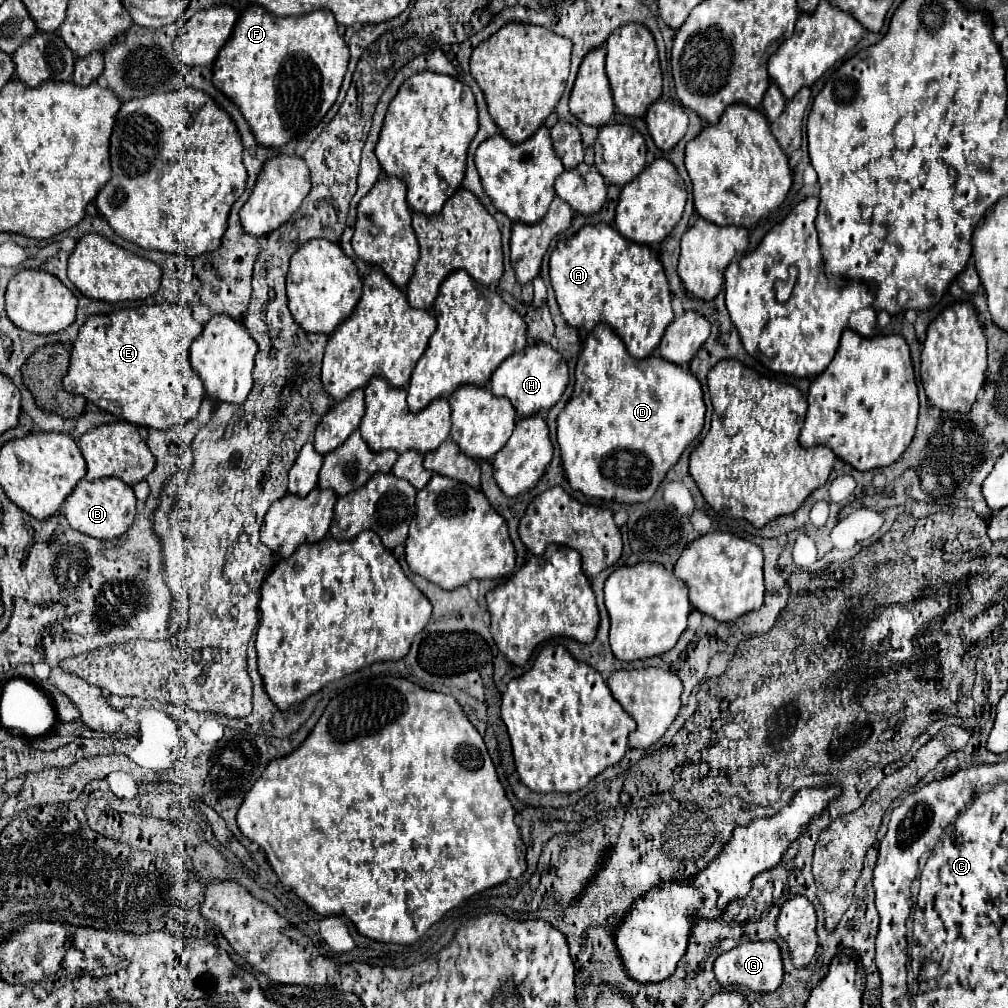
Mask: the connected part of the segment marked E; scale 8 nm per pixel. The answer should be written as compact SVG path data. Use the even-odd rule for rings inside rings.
M153 304L139 306L107 316L91 316L79 330L79 336L71 350L71 366L63 378L63 386L71 394L85 396L89 402L99 402L101 410L127 420L133 426L147 426L167 430L171 426L193 420L205 398L203 382L191 370L189 348L191 342L203 332L203 326L193 318L191 306L177 304Z

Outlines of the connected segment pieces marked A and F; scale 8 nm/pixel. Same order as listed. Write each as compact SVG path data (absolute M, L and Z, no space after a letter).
M607 224L583 226L575 236L563 238L557 242L551 252L551 284L557 294L557 302L561 314L567 324L573 328L593 330L599 322L609 324L619 338L623 338L627 350L631 350L633 358L649 358L653 350L659 346L665 328L673 320L671 310L671 290L667 276L659 258L649 250L649 246L635 246L635 242L627 242L615 228Z
M251 6L213 64L213 84L237 104L259 144L281 148L323 120L337 100L347 64L349 48L329 10L277 18L261 6Z

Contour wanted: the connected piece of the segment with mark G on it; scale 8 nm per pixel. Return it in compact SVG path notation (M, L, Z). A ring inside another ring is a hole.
M757 940L735 946L729 952L723 952L715 960L715 976L725 986L745 986L755 992L775 992L783 980L783 958L781 948L775 940Z

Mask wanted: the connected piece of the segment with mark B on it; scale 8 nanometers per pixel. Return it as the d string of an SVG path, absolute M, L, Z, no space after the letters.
M83 478L79 482L79 486L67 498L67 502L63 506L63 514L75 530L79 530L87 536L93 536L97 540L115 540L131 528L135 514L137 514L135 504L137 504L135 494L123 480L101 478L99 482L89 482Z

